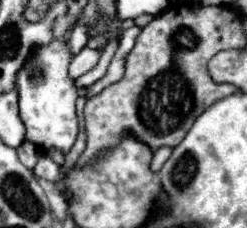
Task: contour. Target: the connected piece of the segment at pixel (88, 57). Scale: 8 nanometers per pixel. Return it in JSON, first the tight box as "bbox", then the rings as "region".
{"bbox":[69,48,101,78],"region":[[[83,48],[83,50],[73,58],[73,62],[71,62],[71,66],[69,66],[69,76],[71,76],[71,78],[79,78],[79,76],[83,76],[85,72],[93,70],[93,68],[97,66],[99,58],[101,58],[101,50]]]}

